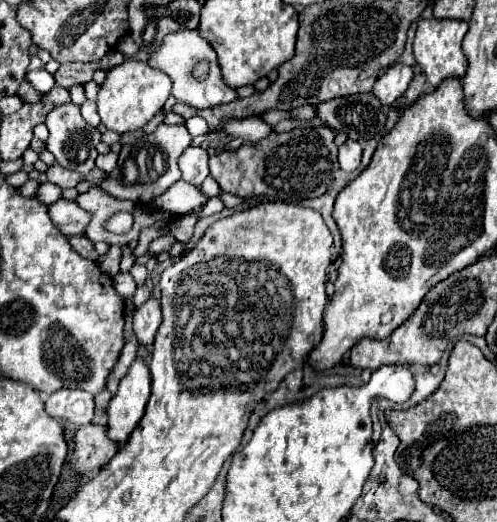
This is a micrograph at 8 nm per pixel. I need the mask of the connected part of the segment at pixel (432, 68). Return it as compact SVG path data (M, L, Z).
M419 20L413 42L413 54L431 86L437 88L447 78L463 78L463 74L467 72L467 58L461 50L461 42L467 34L467 28L467 22L461 20Z

